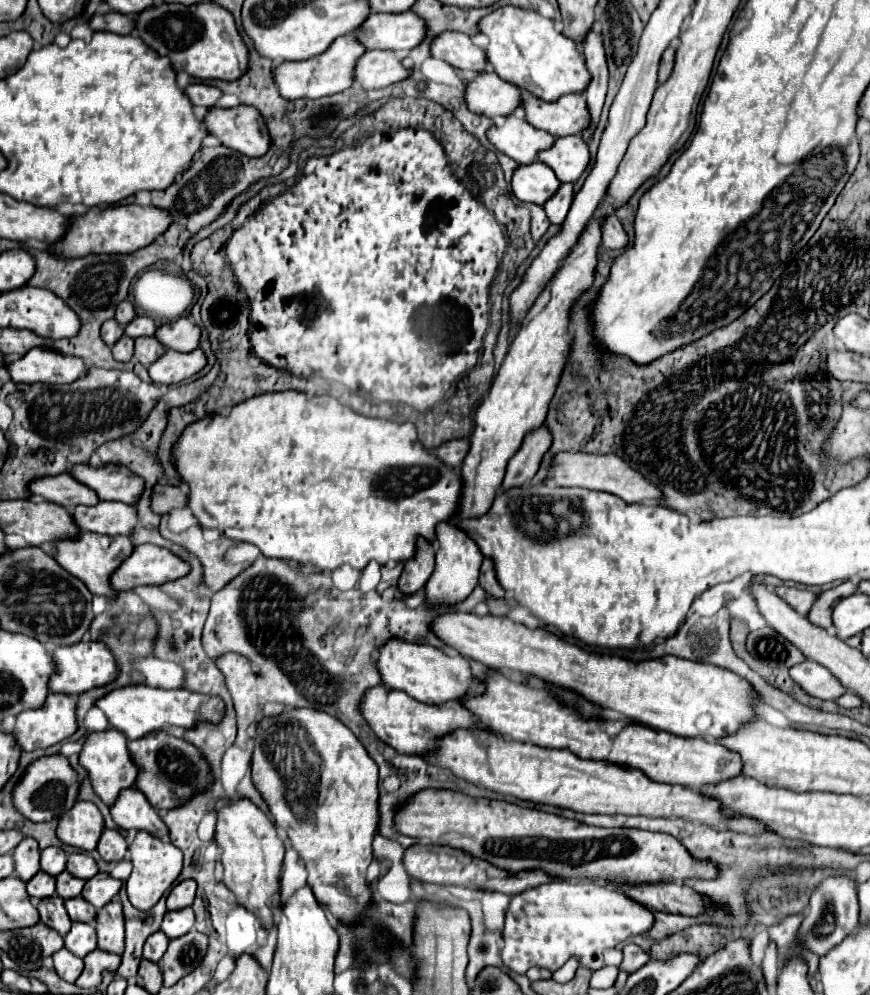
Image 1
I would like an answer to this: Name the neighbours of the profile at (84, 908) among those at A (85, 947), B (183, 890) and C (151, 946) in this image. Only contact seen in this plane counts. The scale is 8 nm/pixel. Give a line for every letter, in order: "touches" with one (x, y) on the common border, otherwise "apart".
A: touches (83, 922)
B: apart
C: apart

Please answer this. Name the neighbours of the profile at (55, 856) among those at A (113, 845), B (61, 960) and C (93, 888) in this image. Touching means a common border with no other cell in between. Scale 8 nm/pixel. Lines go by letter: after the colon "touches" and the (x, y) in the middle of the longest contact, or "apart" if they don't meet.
A: apart
B: apart
C: apart

